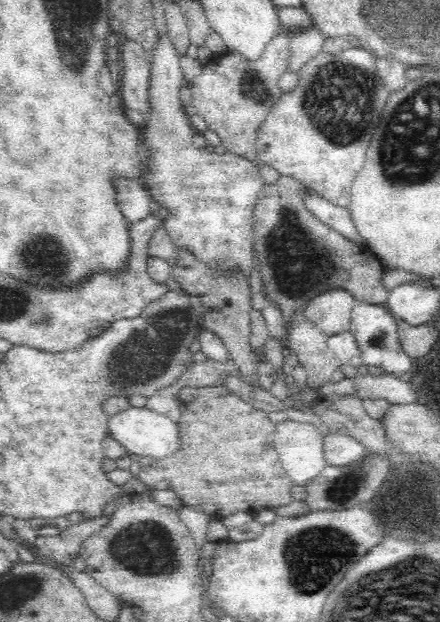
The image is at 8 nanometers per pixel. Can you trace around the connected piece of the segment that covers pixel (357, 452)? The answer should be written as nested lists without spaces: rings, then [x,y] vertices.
[[[328,431],[322,437],[322,445],[324,445],[324,459],[328,465],[346,465],[354,459],[362,459],[366,451],[364,443],[360,443],[352,435],[336,431]]]

